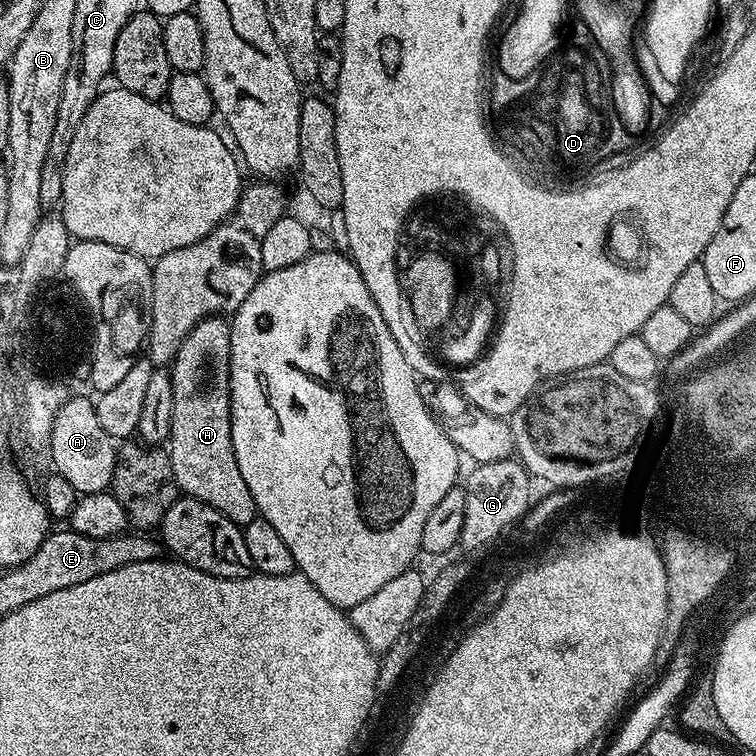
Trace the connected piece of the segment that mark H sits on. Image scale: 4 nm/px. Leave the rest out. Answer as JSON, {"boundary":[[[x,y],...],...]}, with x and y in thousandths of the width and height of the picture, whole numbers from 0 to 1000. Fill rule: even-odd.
{"boundary":[[[278,418],[262,426],[246,442],[246,447],[233,464],[233,475],[225,483],[228,515],[230,516],[230,548],[225,574],[220,583],[220,597],[233,634],[234,647],[245,656],[255,656],[262,664],[272,664],[272,669],[283,669],[304,690],[319,696],[340,687],[339,665],[331,655],[325,636],[320,634],[320,622],[315,622],[315,611],[310,606],[310,590],[304,574],[304,553],[302,552],[302,435],[300,422]]]}

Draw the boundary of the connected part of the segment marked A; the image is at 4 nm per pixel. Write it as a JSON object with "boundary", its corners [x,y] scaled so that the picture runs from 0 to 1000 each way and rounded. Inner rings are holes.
{"boundary":[[[91,528],[71,548],[71,558],[66,569],[66,579],[61,598],[69,602],[71,624],[87,632],[103,653],[118,656],[126,651],[136,651],[148,639],[148,627],[156,602],[151,578],[140,574],[130,558],[126,533],[111,529]]]}

